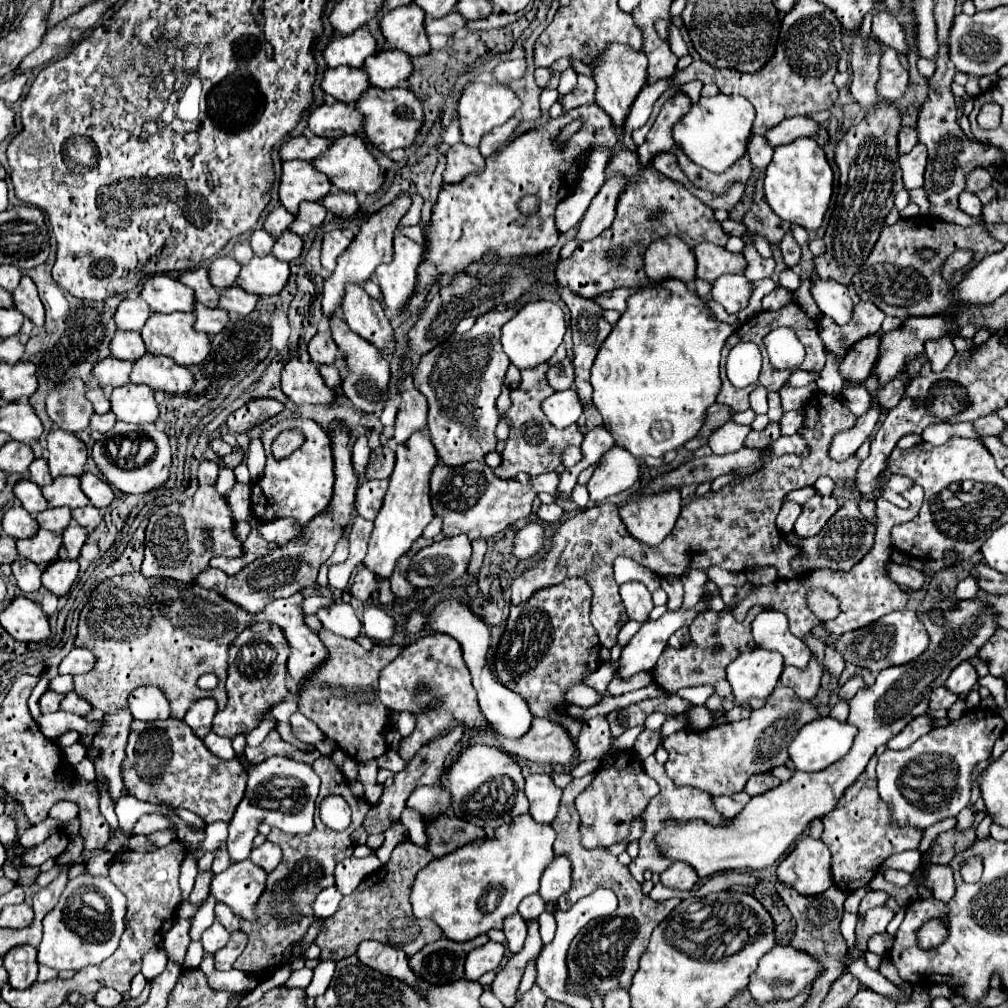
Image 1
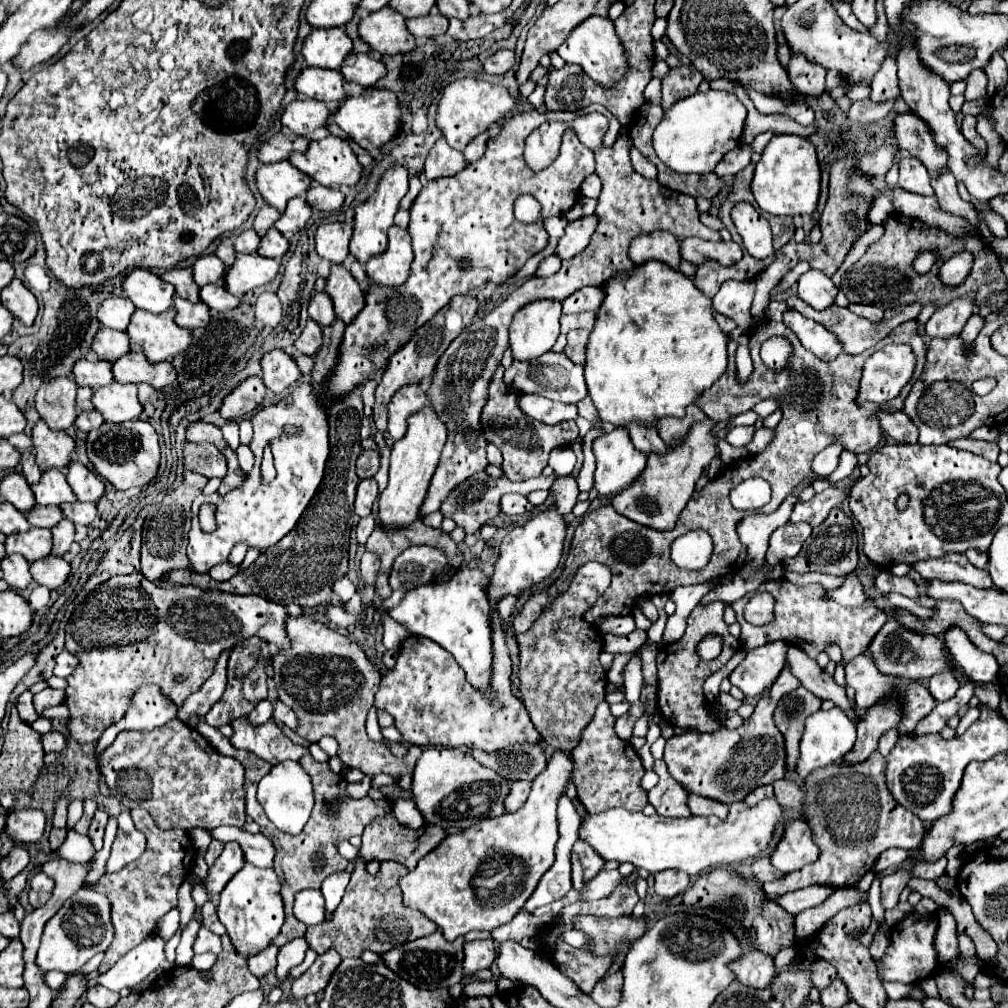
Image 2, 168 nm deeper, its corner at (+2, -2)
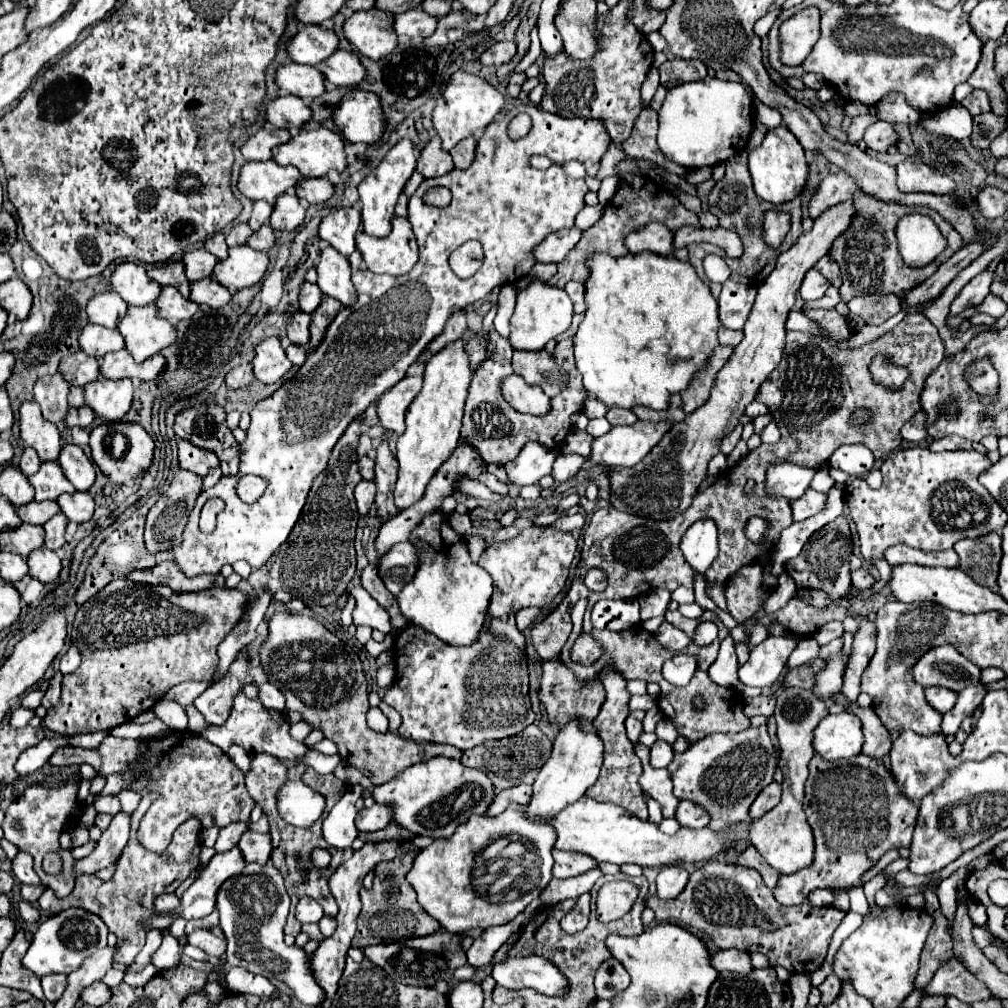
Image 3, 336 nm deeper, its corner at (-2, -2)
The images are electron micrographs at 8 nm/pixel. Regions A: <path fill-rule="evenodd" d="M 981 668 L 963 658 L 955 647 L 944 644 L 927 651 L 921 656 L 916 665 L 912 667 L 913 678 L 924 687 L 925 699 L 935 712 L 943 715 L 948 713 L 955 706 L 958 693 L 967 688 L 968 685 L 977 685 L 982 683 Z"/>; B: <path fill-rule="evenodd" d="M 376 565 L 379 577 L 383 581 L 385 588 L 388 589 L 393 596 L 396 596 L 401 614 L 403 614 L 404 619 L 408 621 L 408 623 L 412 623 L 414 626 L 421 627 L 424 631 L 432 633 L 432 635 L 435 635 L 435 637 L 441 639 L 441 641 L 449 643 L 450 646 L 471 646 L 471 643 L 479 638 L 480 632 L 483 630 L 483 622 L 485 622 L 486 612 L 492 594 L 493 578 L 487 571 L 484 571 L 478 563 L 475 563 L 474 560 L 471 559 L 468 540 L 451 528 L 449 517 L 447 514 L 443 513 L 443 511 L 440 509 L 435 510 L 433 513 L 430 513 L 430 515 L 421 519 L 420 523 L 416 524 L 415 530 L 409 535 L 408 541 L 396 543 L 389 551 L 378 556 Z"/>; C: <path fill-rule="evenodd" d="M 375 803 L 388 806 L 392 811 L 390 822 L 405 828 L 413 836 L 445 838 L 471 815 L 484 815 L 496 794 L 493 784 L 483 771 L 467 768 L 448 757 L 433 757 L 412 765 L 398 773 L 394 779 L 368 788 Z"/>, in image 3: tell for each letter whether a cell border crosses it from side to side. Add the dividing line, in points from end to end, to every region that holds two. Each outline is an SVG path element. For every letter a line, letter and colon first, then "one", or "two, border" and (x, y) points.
A: two, border (924, 688), (930, 685), (942, 686), (953, 690), (957, 694)
B: two, border (408, 541), (416, 552), (417, 564), (410, 580), (395, 595)
C: one

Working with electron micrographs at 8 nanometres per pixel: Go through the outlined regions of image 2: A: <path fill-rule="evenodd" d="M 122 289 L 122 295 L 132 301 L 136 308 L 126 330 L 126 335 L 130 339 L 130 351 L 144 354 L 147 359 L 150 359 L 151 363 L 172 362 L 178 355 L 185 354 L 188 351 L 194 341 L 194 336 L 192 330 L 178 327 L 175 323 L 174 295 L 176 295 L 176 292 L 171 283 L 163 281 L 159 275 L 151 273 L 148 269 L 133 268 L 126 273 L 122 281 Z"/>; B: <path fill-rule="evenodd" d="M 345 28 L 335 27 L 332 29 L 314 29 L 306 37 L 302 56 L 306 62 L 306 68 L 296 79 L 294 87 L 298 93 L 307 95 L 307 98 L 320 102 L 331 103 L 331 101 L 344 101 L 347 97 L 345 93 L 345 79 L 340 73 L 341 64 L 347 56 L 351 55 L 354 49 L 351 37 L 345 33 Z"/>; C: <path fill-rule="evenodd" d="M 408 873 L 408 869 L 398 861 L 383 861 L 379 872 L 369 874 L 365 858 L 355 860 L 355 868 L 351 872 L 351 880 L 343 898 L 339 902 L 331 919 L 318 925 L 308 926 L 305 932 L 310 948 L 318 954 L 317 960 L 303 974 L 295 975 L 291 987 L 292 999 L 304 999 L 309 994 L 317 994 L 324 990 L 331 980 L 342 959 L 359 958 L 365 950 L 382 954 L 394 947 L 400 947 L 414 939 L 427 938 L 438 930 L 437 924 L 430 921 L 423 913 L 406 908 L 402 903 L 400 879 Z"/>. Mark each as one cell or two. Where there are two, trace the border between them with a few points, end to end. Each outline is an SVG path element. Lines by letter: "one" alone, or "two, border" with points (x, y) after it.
A: two, border (173, 308), (155, 313), (143, 309), (136, 310)
B: two, border (306, 66), (323, 68), (339, 70)
C: two, border (318, 955), (332, 948), (342, 958)

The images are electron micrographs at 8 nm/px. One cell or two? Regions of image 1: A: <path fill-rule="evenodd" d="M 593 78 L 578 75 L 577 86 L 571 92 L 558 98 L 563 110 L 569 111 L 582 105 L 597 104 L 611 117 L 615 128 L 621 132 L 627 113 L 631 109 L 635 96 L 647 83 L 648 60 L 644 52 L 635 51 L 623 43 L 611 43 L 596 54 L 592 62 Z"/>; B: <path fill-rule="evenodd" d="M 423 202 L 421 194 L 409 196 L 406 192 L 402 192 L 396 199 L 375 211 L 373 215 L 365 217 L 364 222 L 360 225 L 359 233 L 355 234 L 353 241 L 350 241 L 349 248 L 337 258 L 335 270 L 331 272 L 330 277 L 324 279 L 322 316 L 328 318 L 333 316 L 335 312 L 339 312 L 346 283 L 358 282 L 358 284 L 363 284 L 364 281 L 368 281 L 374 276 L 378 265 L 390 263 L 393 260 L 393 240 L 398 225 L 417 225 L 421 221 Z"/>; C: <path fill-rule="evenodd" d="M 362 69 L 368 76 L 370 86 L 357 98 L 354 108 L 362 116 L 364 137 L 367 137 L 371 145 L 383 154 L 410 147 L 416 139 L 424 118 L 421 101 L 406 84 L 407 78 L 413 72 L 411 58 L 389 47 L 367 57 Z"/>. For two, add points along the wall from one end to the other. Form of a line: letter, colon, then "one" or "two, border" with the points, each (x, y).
A: two, border (591, 78), (595, 84), (596, 103)
B: two, border (412, 196), (411, 204), (400, 219), (400, 224)
C: two, border (370, 86), (377, 86), (379, 88), (391, 88), (399, 85), (406, 86)

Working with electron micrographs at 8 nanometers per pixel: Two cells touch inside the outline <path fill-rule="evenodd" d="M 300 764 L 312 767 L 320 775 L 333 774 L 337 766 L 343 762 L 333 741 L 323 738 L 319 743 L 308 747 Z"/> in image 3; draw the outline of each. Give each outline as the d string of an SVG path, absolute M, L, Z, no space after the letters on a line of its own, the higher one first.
M323 738L323 740L319 741L319 743L312 744L312 746L309 748L312 750L317 750L319 753L324 753L328 756L335 755L335 753L338 752L337 746L334 744L334 742L327 738Z
M309 747L303 756L299 763L306 767L312 767L320 775L333 774L337 766L343 762L338 752L328 756Z

